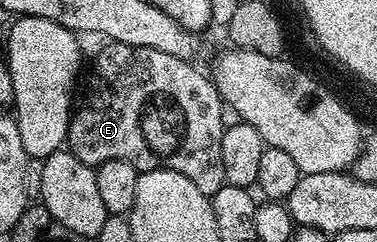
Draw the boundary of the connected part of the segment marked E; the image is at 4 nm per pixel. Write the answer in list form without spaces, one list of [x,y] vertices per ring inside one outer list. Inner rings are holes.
[[[115,43],[105,46],[93,59],[93,65],[88,69],[90,79],[85,81],[81,93],[79,90],[72,116],[68,119],[68,152],[93,167],[110,159],[126,159],[126,163],[134,163],[134,167],[141,173],[169,169],[189,177],[204,197],[212,198],[226,184],[222,171],[222,135],[225,131],[222,123],[222,98],[213,78],[203,77],[192,66],[191,60],[166,55],[166,51],[161,49]]]

